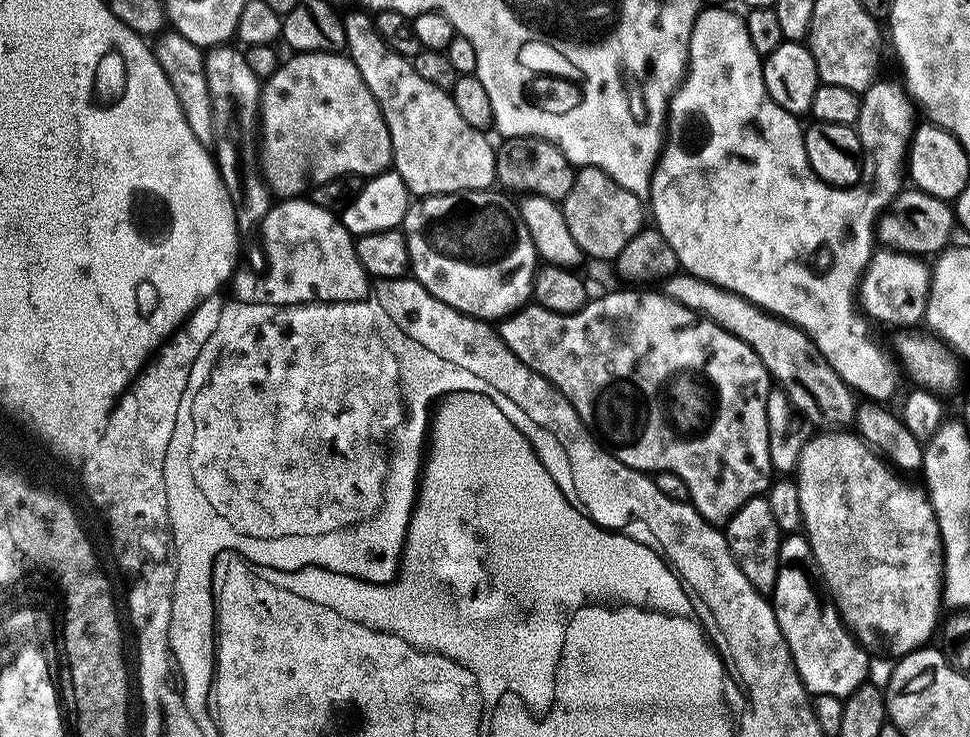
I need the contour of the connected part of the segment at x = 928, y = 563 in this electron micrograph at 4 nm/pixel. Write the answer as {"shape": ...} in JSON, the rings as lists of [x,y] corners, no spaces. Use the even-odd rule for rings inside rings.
{"shape":[[[828,430],[825,436],[824,434],[816,434],[815,443],[812,444],[809,452],[805,453],[804,465],[801,468],[796,468],[794,472],[794,481],[800,495],[802,530],[808,541],[811,559],[814,561],[815,567],[817,564],[821,574],[824,575],[823,587],[836,601],[836,606],[840,609],[841,616],[844,617],[848,631],[859,640],[862,647],[867,648],[869,653],[881,652],[884,656],[892,656],[891,658],[907,656],[908,653],[925,647],[931,641],[928,639],[931,638],[935,628],[937,631],[938,621],[941,619],[940,608],[942,609],[942,589],[944,586],[944,548],[940,545],[940,531],[932,509],[932,502],[921,491],[919,493],[912,490],[895,475],[899,476],[860,439],[859,435],[848,430]]]}

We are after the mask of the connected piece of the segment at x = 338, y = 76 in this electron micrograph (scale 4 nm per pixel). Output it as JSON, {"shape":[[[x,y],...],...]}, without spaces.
{"shape":[[[301,52],[289,57],[262,84],[267,91],[262,115],[267,117],[267,165],[276,189],[296,198],[310,186],[339,181],[339,176],[369,178],[385,171],[392,164],[390,134],[370,86],[358,74],[358,66],[347,55],[334,52]]]}

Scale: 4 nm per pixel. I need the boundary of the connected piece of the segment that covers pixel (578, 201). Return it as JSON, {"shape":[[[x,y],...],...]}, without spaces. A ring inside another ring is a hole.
{"shape":[[[581,167],[575,173],[573,188],[562,201],[566,226],[574,234],[581,253],[593,256],[596,262],[615,261],[619,252],[642,228],[646,221],[646,204],[641,197],[630,194],[601,168]]]}

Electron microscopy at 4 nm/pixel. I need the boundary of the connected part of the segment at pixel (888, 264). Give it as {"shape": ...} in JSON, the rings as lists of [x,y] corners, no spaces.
{"shape":[[[876,250],[860,281],[858,300],[863,311],[873,321],[876,319],[880,324],[893,324],[900,328],[896,330],[908,330],[911,329],[908,328],[911,324],[916,324],[919,320],[921,323],[925,319],[928,293],[931,291],[932,274],[929,265],[921,257],[912,256],[908,252]]]}

